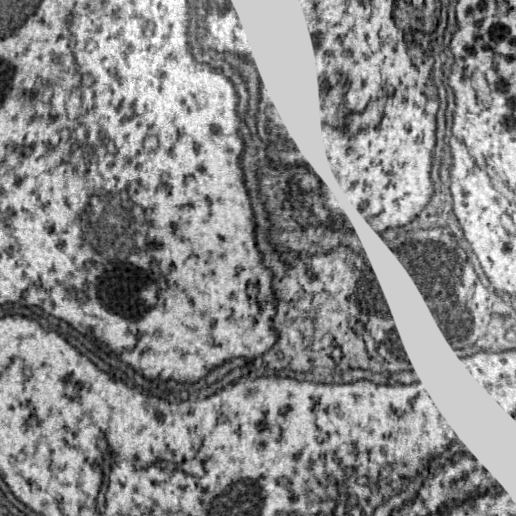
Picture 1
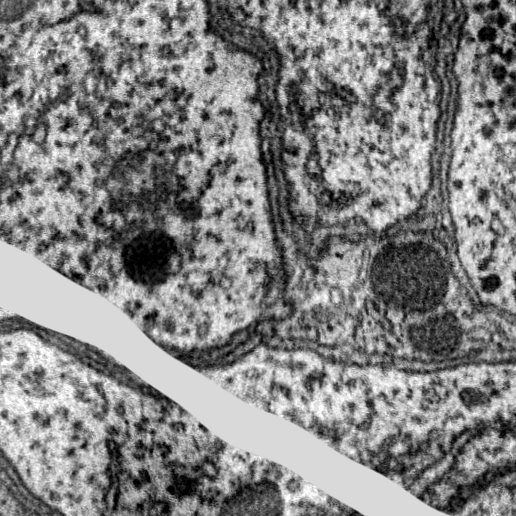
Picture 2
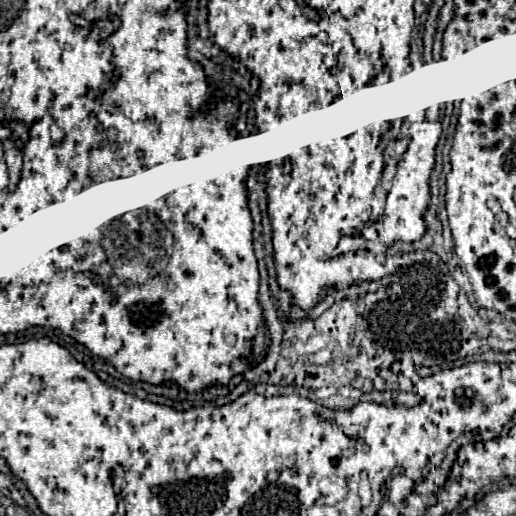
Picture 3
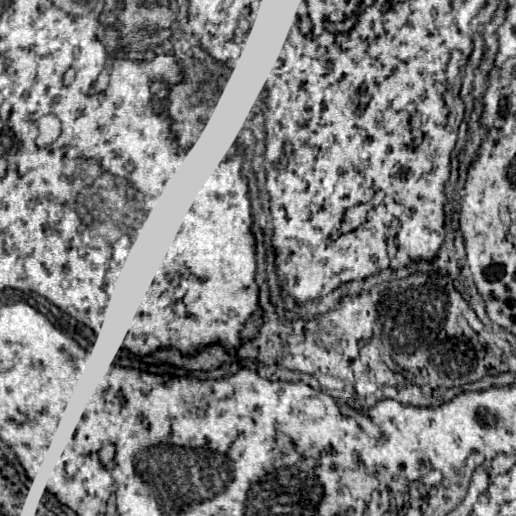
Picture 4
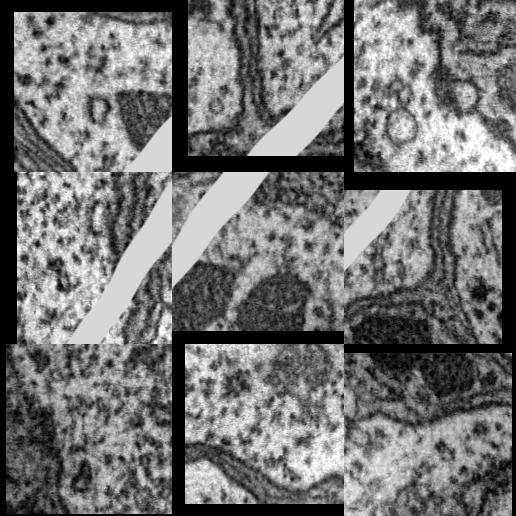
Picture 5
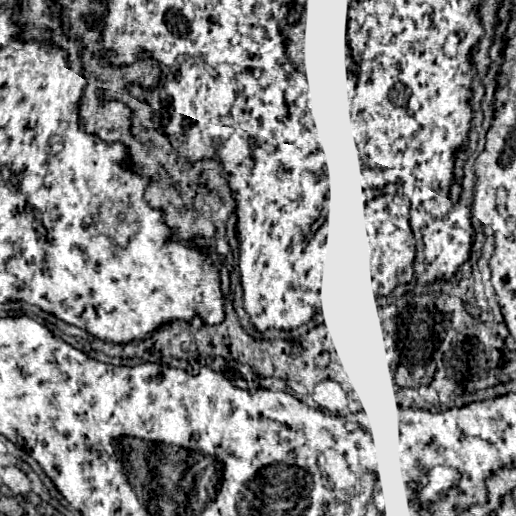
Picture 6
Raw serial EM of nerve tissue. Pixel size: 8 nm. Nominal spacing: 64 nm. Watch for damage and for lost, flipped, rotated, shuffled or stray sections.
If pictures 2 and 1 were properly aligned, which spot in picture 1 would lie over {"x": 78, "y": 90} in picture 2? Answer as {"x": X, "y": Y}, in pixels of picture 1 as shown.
{"x": 61, "y": 114}

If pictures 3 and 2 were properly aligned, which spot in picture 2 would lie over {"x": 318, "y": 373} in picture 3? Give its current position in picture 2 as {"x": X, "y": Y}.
{"x": 323, "y": 329}

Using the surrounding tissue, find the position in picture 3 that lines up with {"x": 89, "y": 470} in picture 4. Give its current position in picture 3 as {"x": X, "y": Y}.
{"x": 93, "y": 493}

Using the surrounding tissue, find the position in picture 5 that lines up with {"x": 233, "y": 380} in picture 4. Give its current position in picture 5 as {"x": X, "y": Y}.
{"x": 208, "y": 179}

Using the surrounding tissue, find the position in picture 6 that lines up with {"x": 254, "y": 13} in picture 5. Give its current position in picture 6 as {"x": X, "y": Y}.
{"x": 243, "y": 217}

